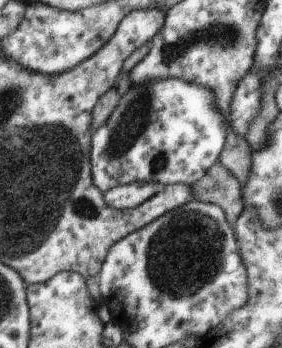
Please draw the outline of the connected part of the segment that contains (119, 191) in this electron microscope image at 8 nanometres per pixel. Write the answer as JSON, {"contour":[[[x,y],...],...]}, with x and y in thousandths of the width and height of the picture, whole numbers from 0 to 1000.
{"contour":[[[550,520],[468,523],[401,537],[369,555],[369,572],[394,598],[443,603],[507,586],[567,546],[567,529]]]}

